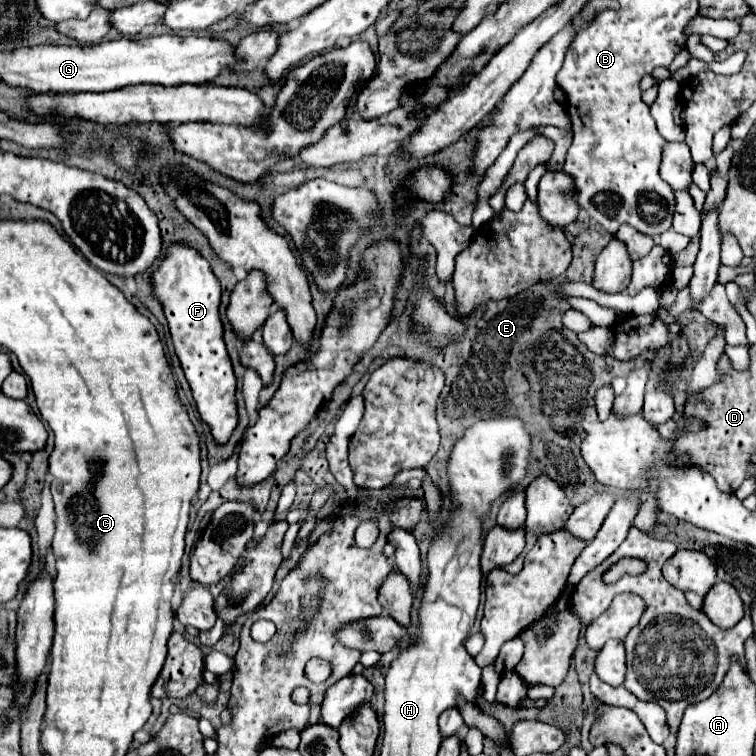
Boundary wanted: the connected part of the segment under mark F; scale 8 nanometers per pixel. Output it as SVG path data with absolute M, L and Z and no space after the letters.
M173 242L159 268L151 274L153 298L161 302L169 324L175 354L181 360L185 378L193 390L197 412L211 428L217 444L225 444L237 426L237 380L223 342L223 326L219 320L219 280L211 272L209 262L191 246Z

